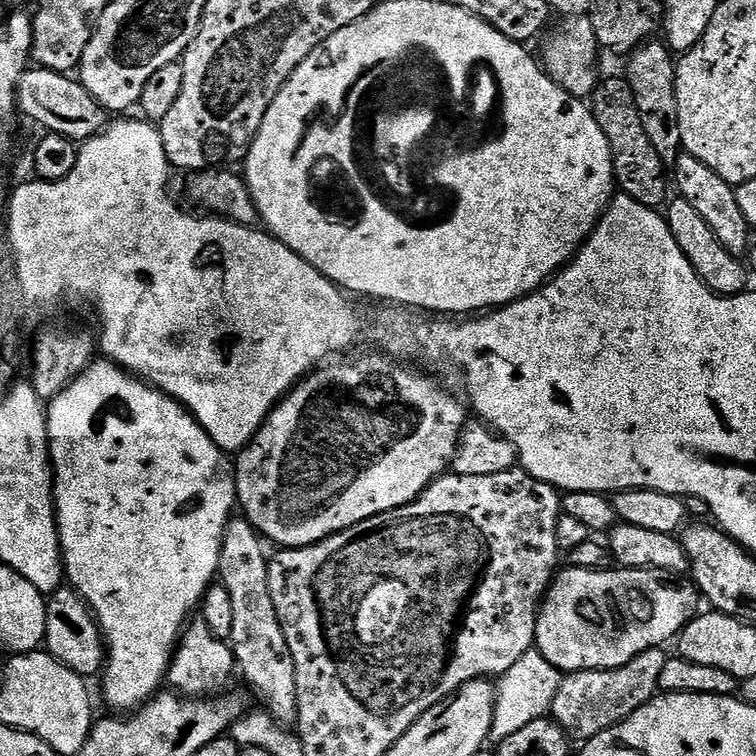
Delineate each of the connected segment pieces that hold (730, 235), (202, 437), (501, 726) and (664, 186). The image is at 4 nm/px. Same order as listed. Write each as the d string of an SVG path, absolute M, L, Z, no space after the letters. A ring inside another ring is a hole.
M681 151L680 157L676 159L675 164L671 165L670 176L674 181L675 191L676 188L680 191L677 192L679 199L690 202L690 206L694 206L694 210L698 210L702 222L706 222L706 226L710 226L710 230L714 230L718 242L722 242L722 246L726 246L726 250L730 250L730 254L743 257L748 251L750 225L738 206L736 188L727 184L722 178L718 178L718 174L714 174L714 170L710 170L710 166L698 162L698 158L694 158L686 151Z
M97 359L62 394L55 396L48 408L48 452L52 455L51 475L54 477L54 499L56 502L56 525L60 535L60 549L64 555L64 574L67 583L76 589L76 593L87 602L96 622L100 626L106 645L106 667L102 672L104 680L104 700L112 708L135 710L148 703L161 691L172 664L172 655L180 642L180 633L184 625L193 619L199 609L204 591L217 579L220 571L222 538L229 520L233 519L237 507L236 478L234 468L226 461L225 453L213 442L210 434L192 417L173 396L143 380L125 372L123 368L107 359Z
M533 650L522 654L522 658L518 658L518 662L514 662L514 666L510 666L510 670L506 670L495 685L496 705L491 739L496 742L505 740L510 738L510 734L522 730L522 726L530 726L530 722L545 719L551 713L561 679L562 673L550 666L550 662L546 662L540 652Z
M623 75L601 79L591 94L590 107L598 126L602 126L602 134L606 134L606 142L610 142L617 189L642 206L659 209L669 199L670 176L662 158L650 146L646 130L642 130L634 90L630 90L627 79Z

